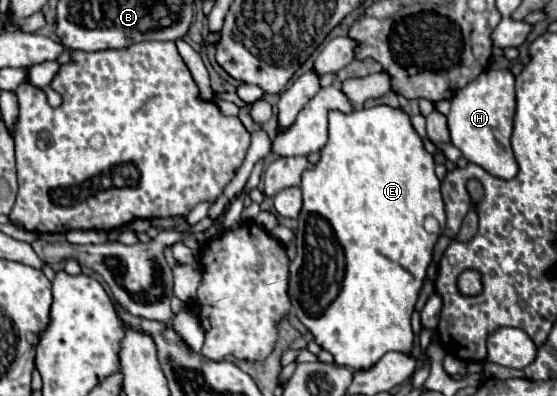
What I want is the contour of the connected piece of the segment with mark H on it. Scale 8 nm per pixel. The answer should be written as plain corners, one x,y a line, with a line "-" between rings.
485,70
465,88
457,90
451,98
451,112
447,114
451,144
457,146
469,162
481,166
483,170
487,170
489,174
493,174
497,178
511,180
517,174
517,160
511,150
513,116
515,116
515,78
513,78
513,74
509,70

